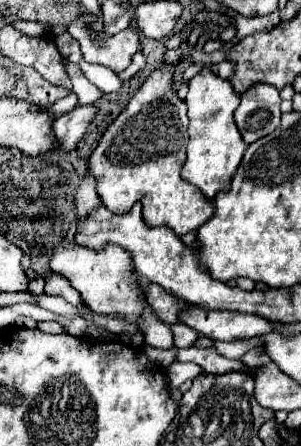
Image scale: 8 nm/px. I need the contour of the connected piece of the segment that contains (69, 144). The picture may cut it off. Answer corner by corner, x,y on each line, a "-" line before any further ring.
78,105
74,111
54,119
52,131
56,137
54,151
72,151
76,143
84,137
88,123
96,115
96,109
92,105

